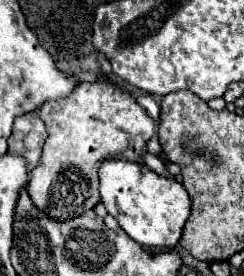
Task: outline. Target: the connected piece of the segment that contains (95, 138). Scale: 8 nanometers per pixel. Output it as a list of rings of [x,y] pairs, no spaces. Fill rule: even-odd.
[[[107,77],[83,81],[73,95],[57,101],[43,103],[37,109],[49,137],[37,167],[31,171],[27,193],[37,211],[55,221],[67,221],[95,209],[101,201],[97,171],[103,161],[127,159],[141,163],[147,153],[147,141],[155,135],[155,121],[127,91]]]

